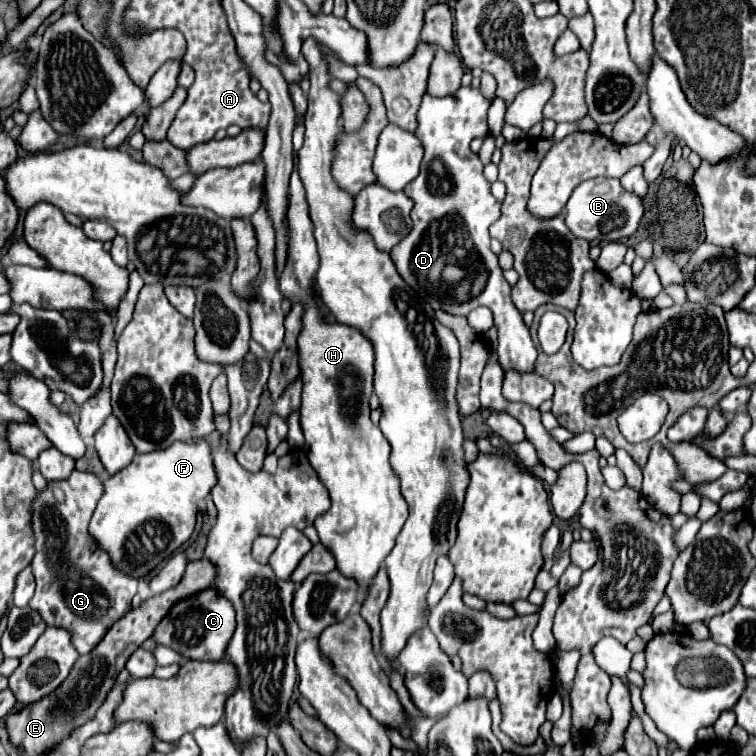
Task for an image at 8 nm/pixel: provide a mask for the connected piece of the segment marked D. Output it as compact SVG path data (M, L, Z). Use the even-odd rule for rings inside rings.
M460 86L446 98L424 96L418 110L416 136L424 146L420 176L404 188L414 200L412 228L408 236L394 246L392 260L398 274L416 294L434 310L466 316L476 306L488 306L494 312L498 328L498 356L504 370L514 368L532 372L536 348L530 328L522 322L522 314L510 300L510 286L498 266L498 256L490 250L488 228L500 216L500 202L490 194L490 182L482 176L482 162L470 150L474 138L488 134L486 112L490 102L480 90Z

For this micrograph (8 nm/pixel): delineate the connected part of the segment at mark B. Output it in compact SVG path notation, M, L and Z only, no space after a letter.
M590 178L582 182L580 186L576 186L564 208L566 226L570 228L570 232L576 238L584 238L588 242L596 238L602 242L612 242L632 236L640 224L642 214L644 214L642 200L636 194L626 192L620 186L620 180L616 178Z

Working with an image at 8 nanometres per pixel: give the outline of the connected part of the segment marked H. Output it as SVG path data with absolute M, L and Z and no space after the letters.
M296 170L290 178L288 212L290 250L280 276L280 292L306 306L302 318L304 328L298 336L300 372L304 380L300 424L306 438L308 460L326 484L332 500L330 510L314 522L314 528L318 530L320 542L336 558L336 568L358 582L362 602L372 586L374 574L378 574L386 554L394 548L396 536L408 518L408 506L390 466L390 444L382 436L382 430L370 420L370 396L374 394L372 344L354 328L324 322L322 310L318 302L314 302L316 298L310 288L318 270L318 252L304 200L304 186Z

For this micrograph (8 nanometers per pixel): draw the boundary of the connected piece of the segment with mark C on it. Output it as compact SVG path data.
M208 588L174 604L170 614L166 614L166 618L156 626L152 636L158 644L176 650L180 656L188 660L216 662L226 656L226 646L234 636L234 626L236 614L234 606L230 606L230 600L218 594L218 590Z

